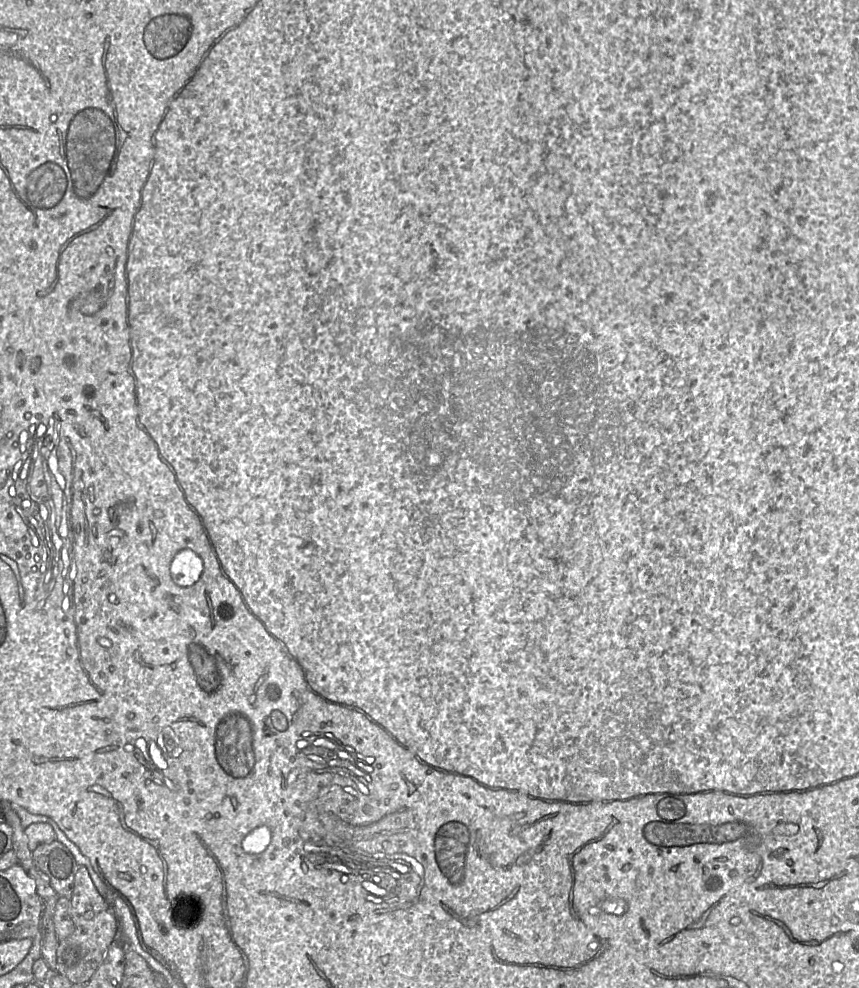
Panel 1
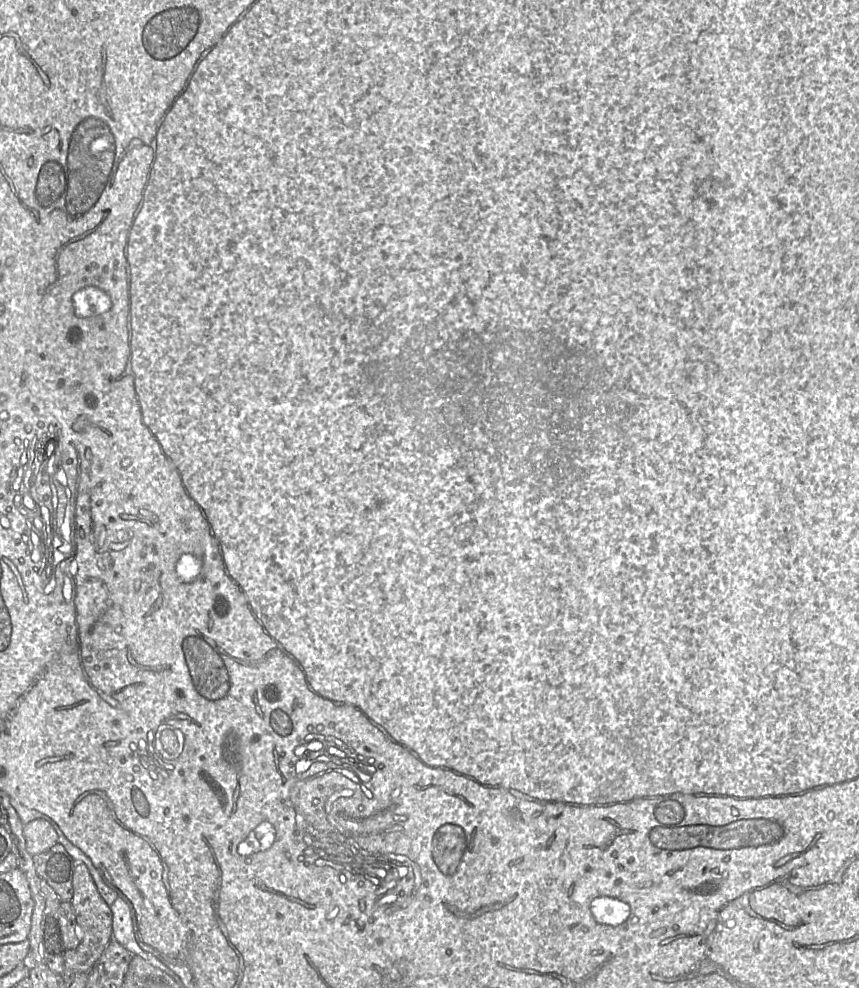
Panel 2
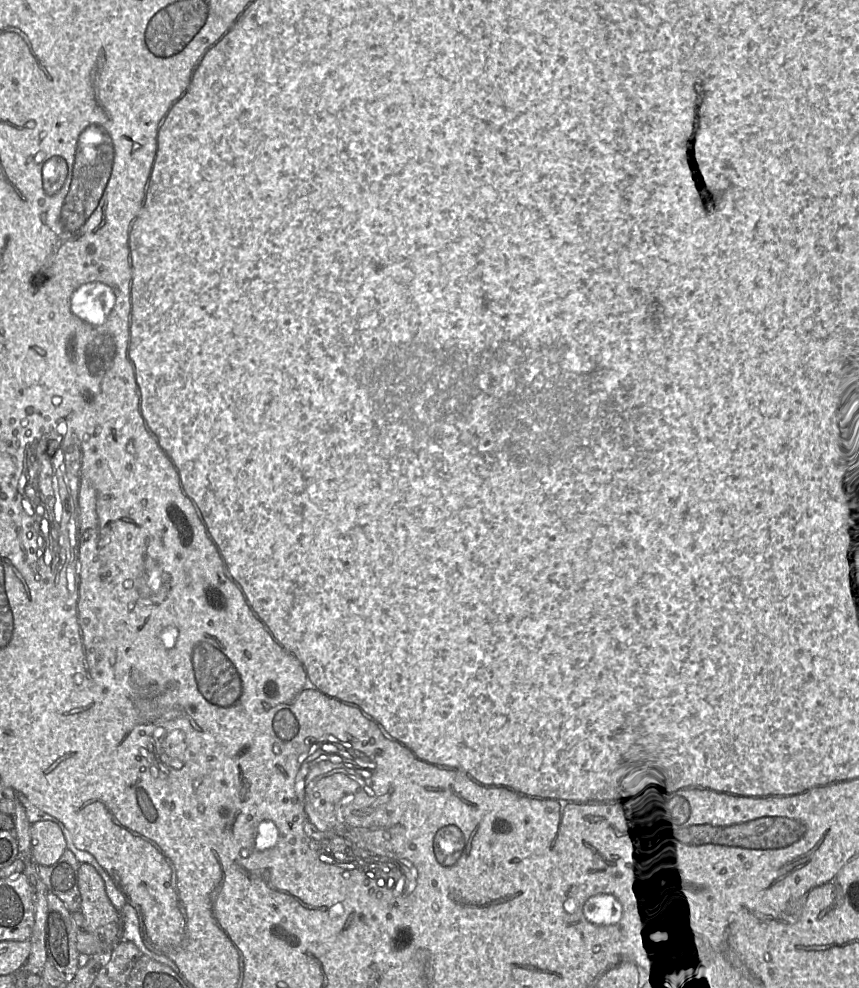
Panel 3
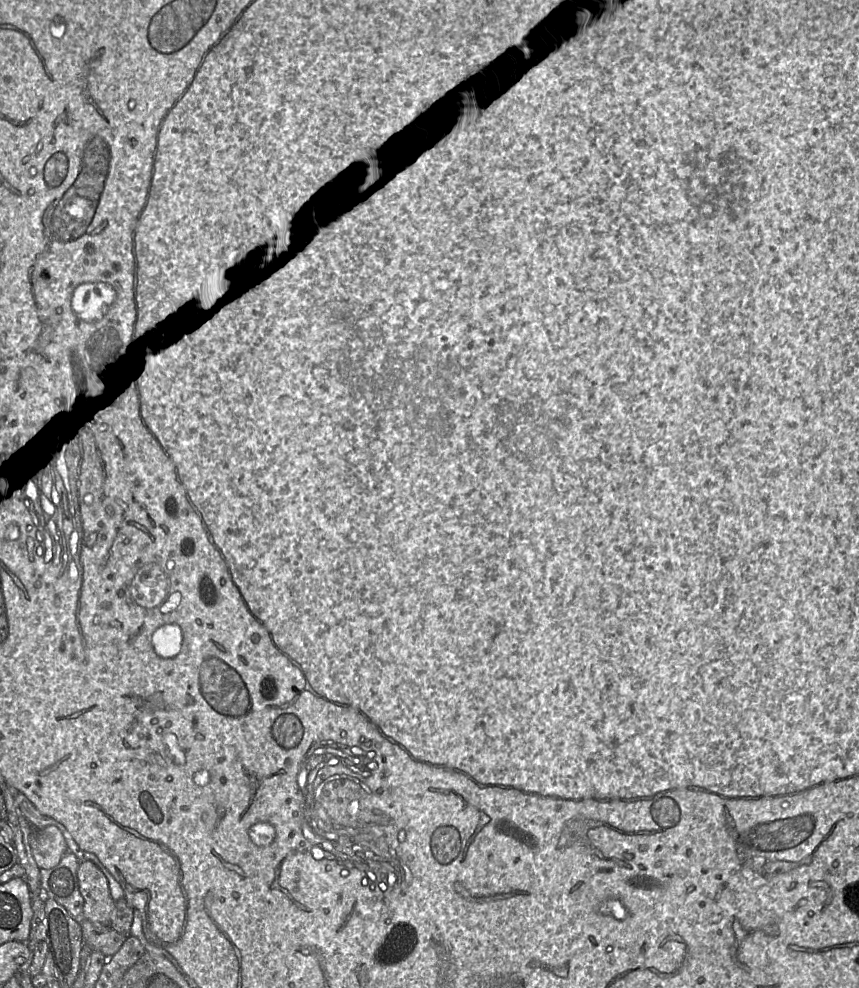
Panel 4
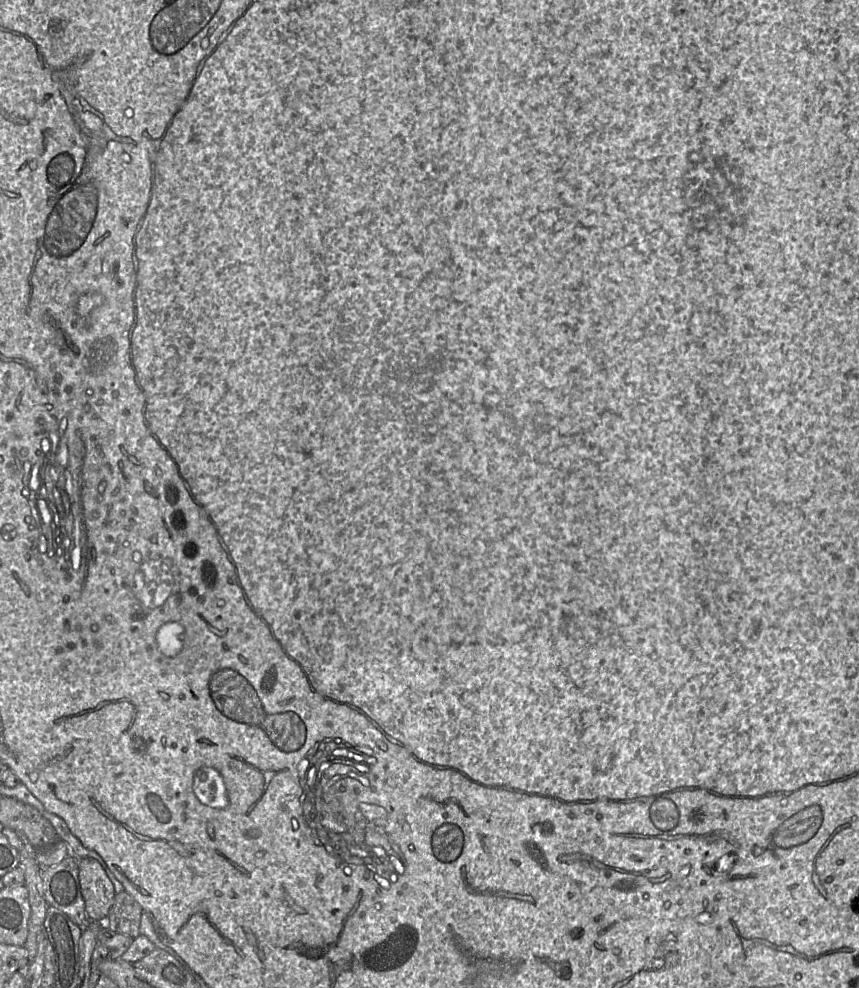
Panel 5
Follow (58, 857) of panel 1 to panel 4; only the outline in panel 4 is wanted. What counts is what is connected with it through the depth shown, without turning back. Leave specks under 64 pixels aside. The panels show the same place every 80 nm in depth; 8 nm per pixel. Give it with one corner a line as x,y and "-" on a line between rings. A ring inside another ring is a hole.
67,851
57,866
51,869
40,869
41,888
44,893
45,901
48,898
55,900
77,921
84,919
84,899
79,890
77,876
79,863
78,858
72,852

